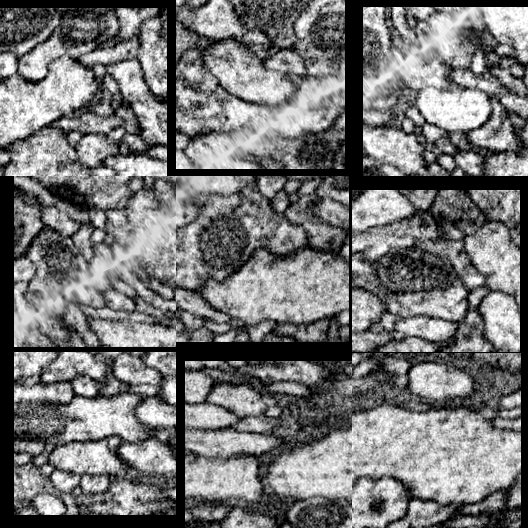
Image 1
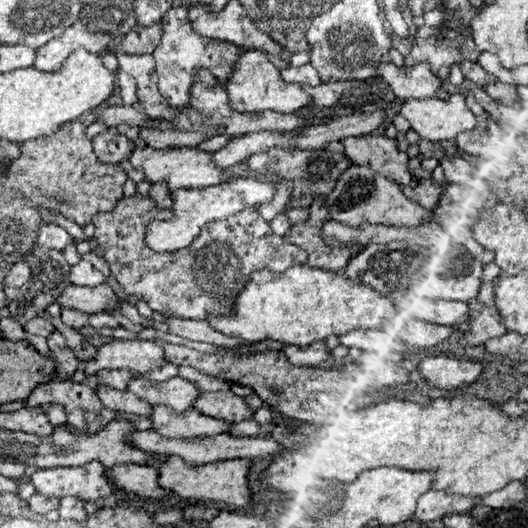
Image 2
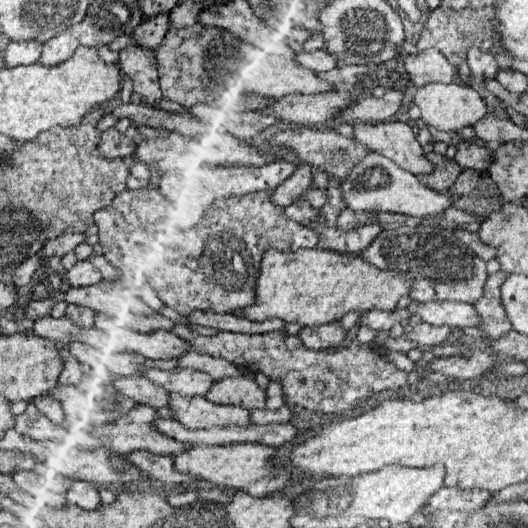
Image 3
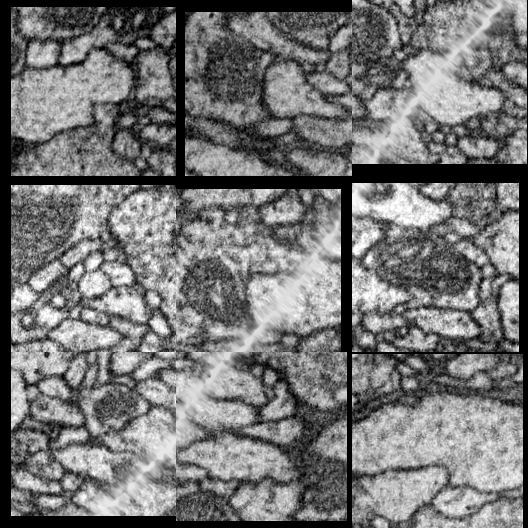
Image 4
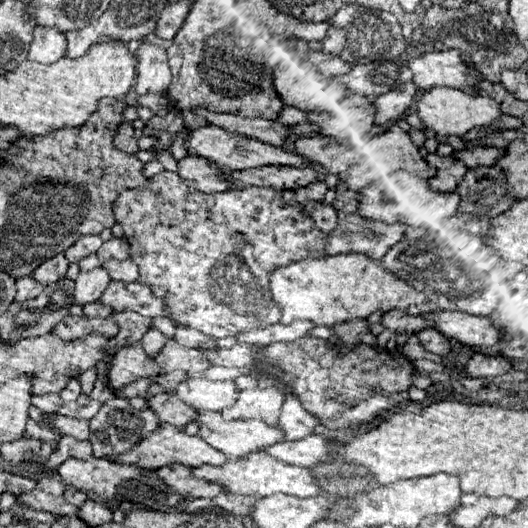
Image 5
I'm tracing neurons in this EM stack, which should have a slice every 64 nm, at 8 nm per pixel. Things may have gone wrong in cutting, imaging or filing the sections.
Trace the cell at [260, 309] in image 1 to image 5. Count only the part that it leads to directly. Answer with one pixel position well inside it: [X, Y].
[347, 287]

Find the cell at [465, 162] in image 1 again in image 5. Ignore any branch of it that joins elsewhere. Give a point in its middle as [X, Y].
[474, 157]

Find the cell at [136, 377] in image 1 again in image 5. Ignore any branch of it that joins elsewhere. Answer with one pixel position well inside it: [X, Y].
[172, 411]

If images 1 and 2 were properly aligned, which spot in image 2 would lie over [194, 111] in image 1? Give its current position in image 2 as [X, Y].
[203, 122]

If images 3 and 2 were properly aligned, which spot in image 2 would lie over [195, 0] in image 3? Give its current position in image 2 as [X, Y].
[195, 1]

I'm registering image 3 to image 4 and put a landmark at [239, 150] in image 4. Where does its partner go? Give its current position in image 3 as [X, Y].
[235, 127]

